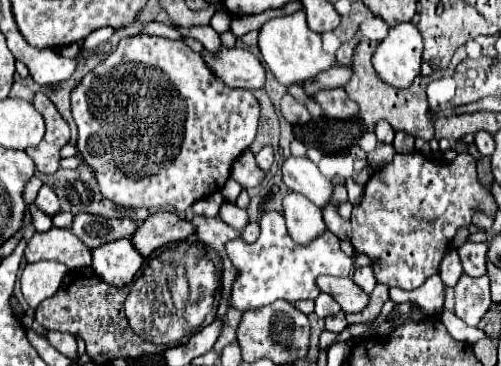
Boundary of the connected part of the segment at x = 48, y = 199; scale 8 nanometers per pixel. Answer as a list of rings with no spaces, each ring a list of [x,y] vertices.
[[[42,186],[42,188],[40,188],[34,204],[36,204],[38,210],[42,210],[42,212],[48,214],[48,216],[58,214],[58,210],[60,210],[60,200],[56,198],[56,194],[52,192],[50,186]]]

